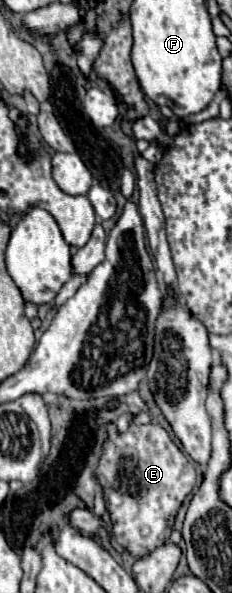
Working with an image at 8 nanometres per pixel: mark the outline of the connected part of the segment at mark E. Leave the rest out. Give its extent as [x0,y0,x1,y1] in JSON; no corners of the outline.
[95,422,197,558]

